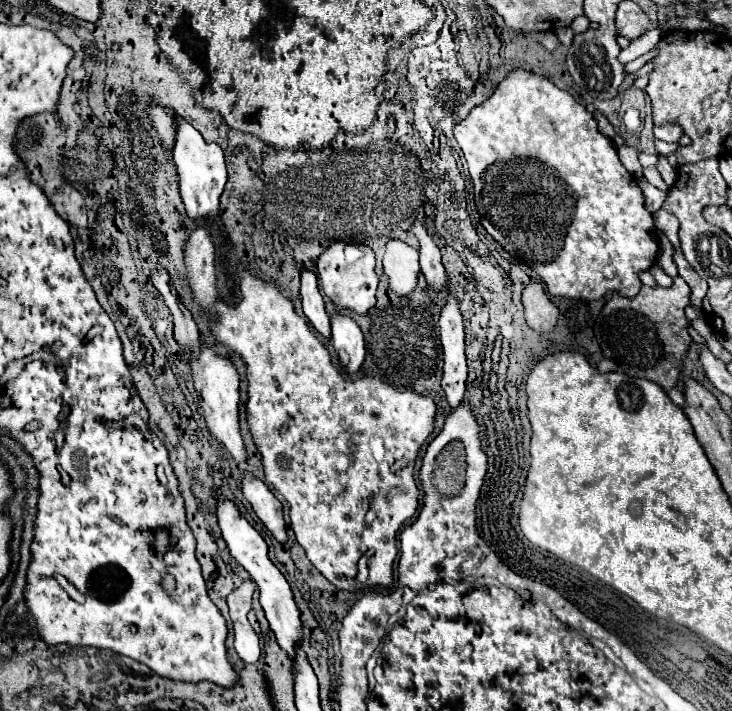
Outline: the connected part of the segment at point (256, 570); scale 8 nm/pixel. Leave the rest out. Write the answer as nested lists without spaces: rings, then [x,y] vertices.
[[[222,496],[216,498],[216,518],[218,518],[218,526],[222,530],[222,538],[230,550],[230,554],[234,556],[234,560],[246,568],[246,572],[252,576],[252,580],[258,586],[260,592],[260,604],[262,610],[266,614],[266,620],[270,624],[270,628],[276,634],[276,640],[280,644],[282,650],[288,652],[288,656],[294,656],[294,644],[300,642],[302,638],[302,624],[300,624],[300,612],[298,606],[292,598],[292,590],[284,578],[284,574],[270,562],[268,558],[268,546],[264,542],[264,538],[260,536],[260,532],[256,532],[252,528],[252,524],[240,514],[238,506],[232,500],[226,500]]]

